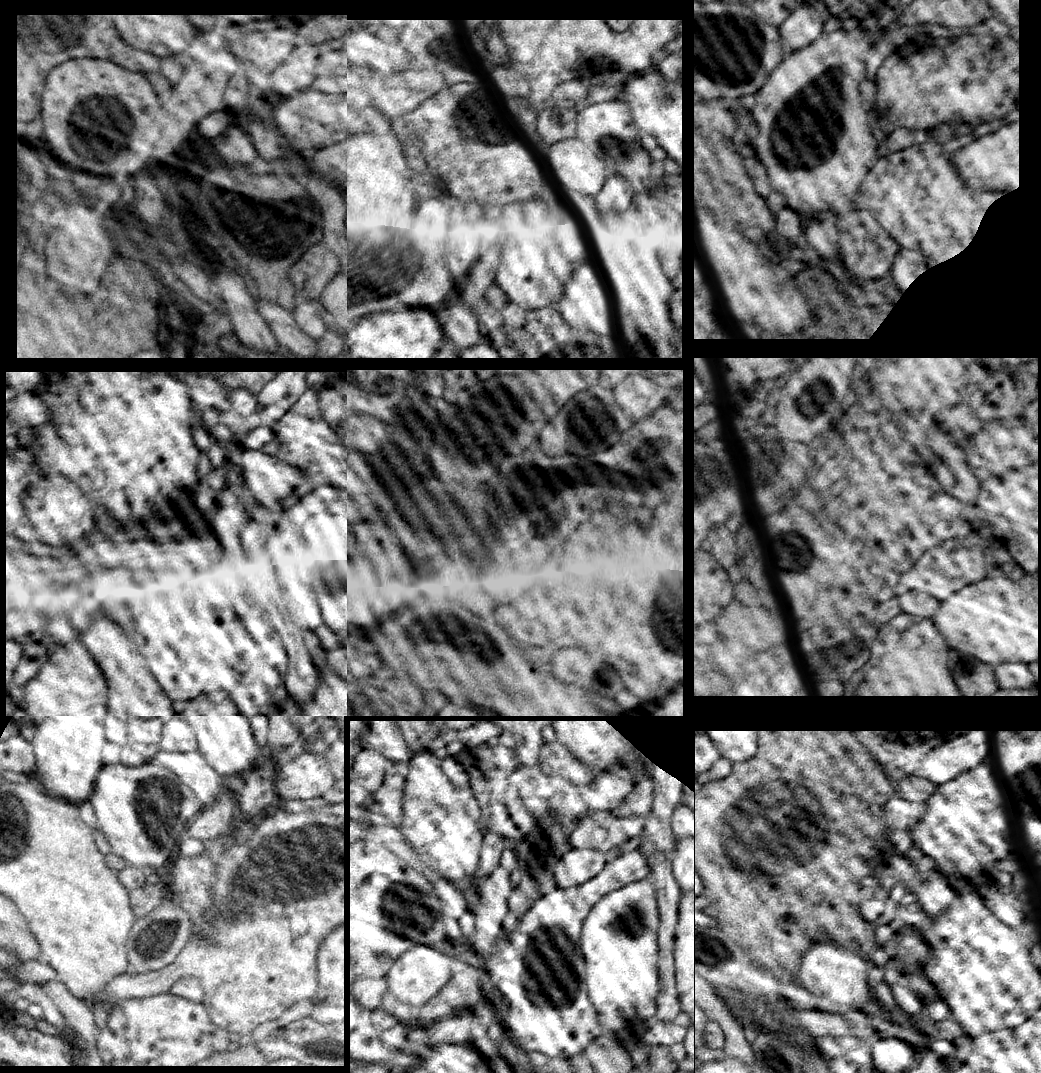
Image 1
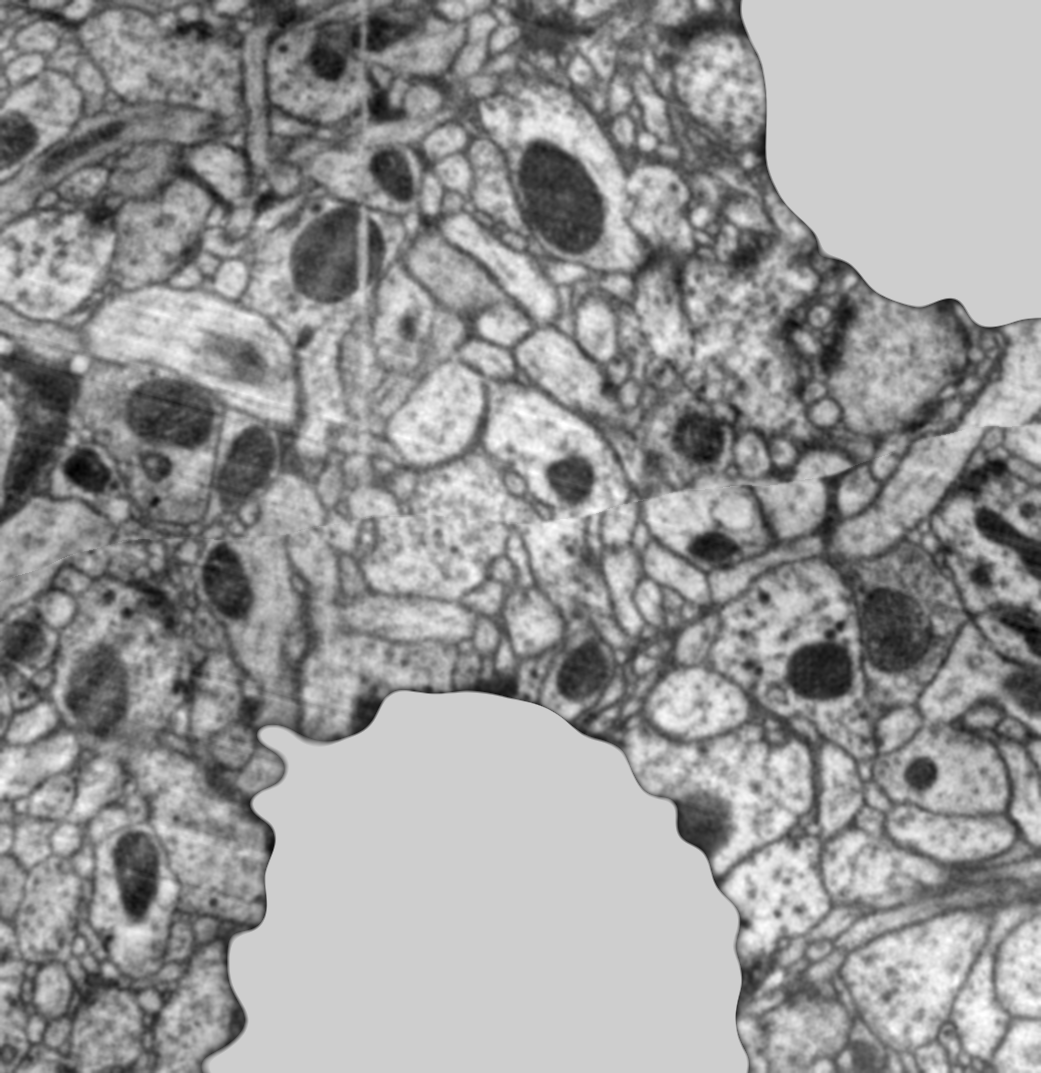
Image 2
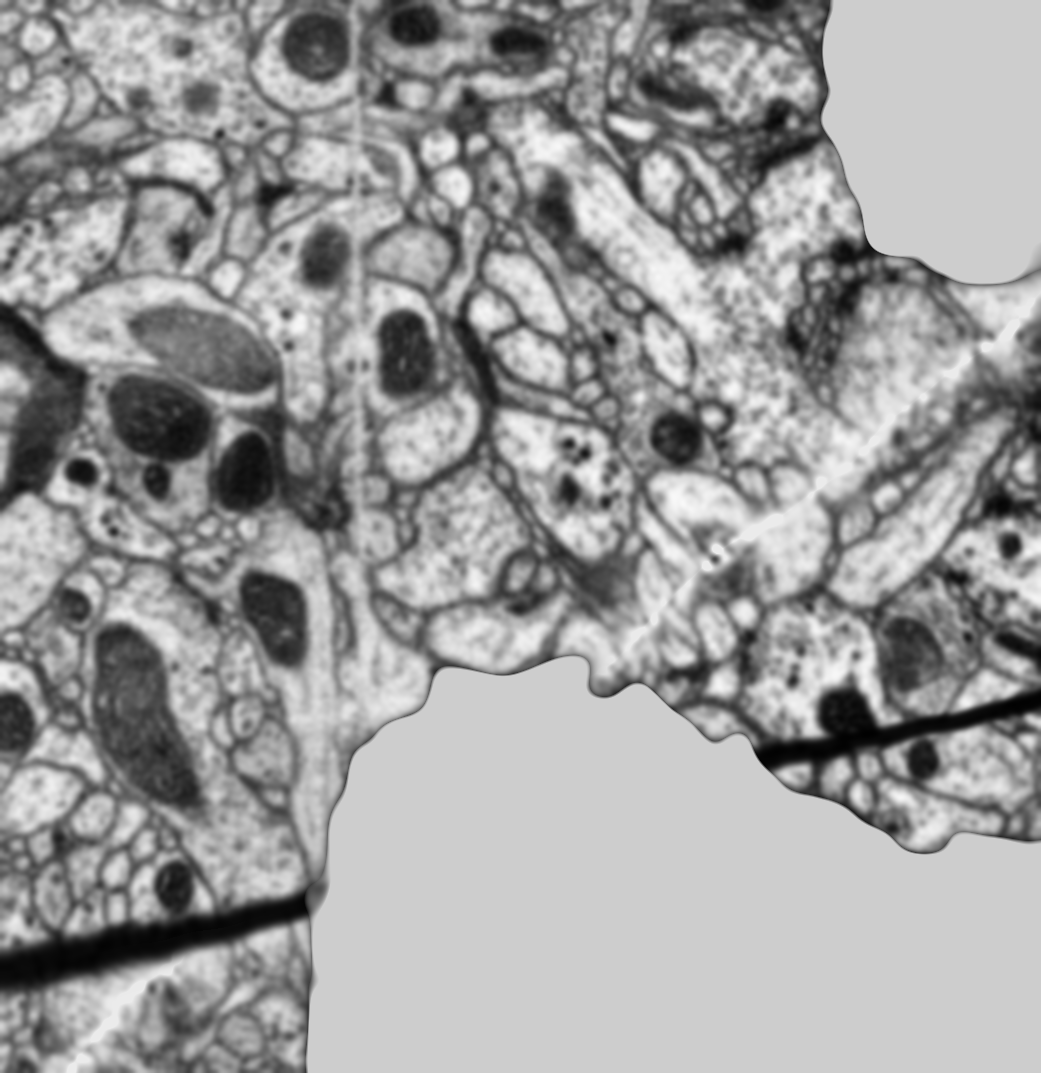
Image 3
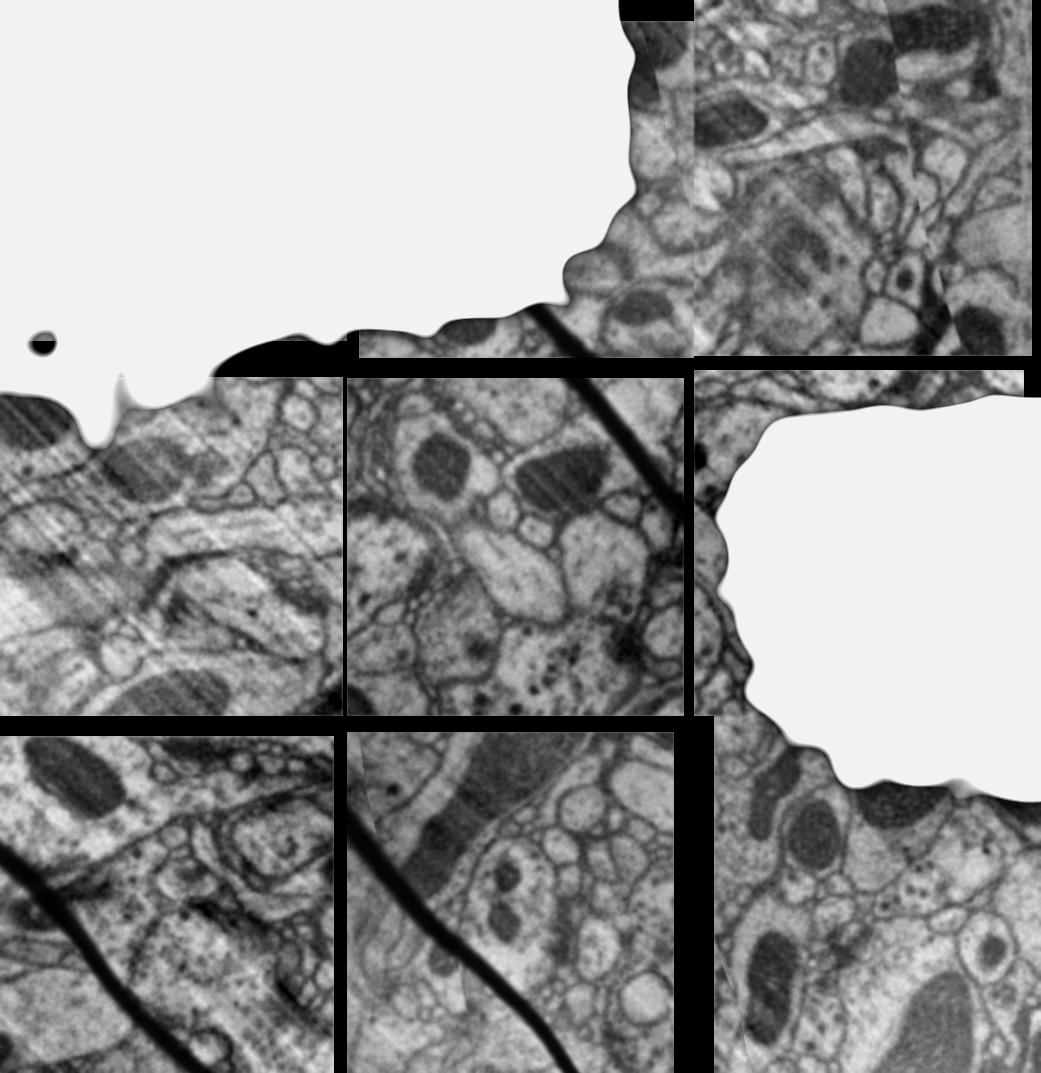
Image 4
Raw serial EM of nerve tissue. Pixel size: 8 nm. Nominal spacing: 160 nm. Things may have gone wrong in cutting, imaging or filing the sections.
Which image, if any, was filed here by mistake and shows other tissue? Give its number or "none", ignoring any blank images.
none

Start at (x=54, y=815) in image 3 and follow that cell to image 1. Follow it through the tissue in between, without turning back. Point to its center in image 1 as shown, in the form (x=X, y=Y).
(x=224, y=740)

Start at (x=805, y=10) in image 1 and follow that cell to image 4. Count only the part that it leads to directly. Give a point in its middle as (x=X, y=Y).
(x=502, y=511)

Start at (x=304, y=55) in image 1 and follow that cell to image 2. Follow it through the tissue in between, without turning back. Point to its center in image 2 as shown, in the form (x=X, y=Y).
(x=450, y=138)

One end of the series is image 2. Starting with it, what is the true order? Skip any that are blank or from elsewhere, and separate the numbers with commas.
2, 3, 4, 1

